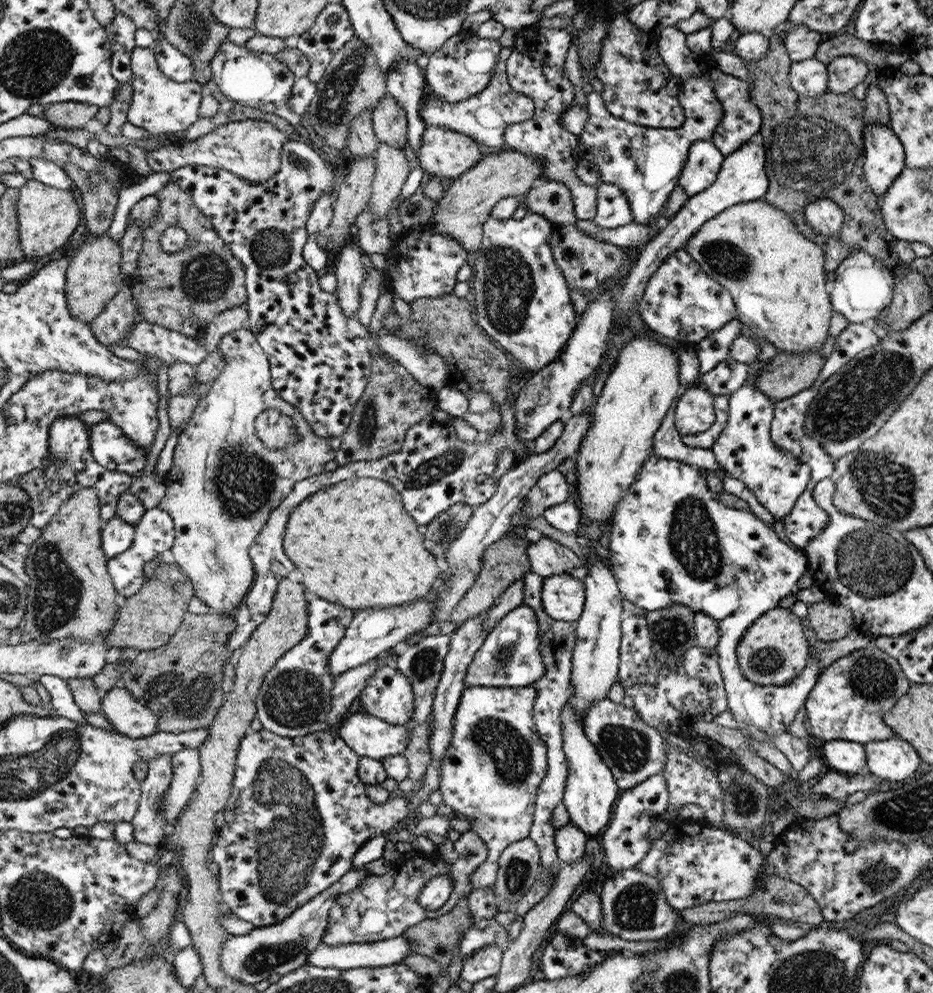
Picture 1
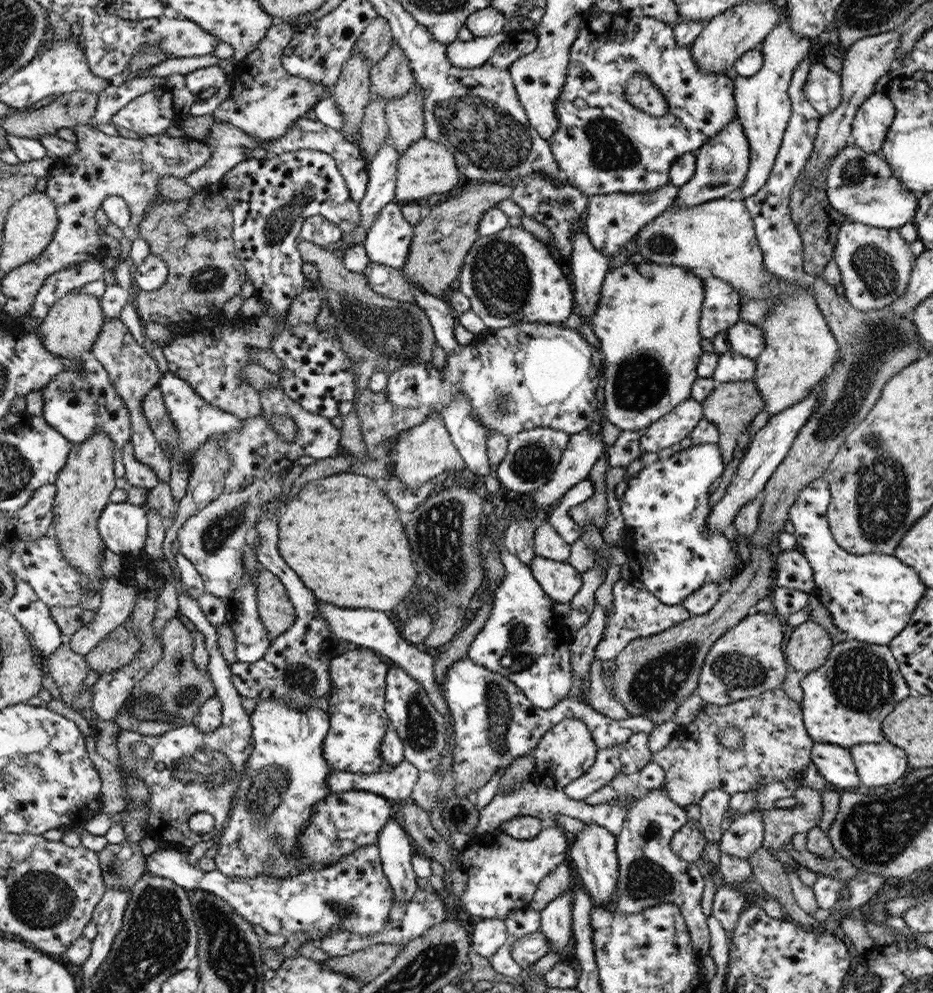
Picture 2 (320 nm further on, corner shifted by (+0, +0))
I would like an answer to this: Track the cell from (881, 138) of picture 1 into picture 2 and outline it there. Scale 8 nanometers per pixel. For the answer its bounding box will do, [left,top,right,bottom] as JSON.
[851,91,895,154]

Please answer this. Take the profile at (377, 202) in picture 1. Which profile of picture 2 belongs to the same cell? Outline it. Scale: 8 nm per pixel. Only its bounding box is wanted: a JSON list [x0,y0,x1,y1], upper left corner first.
[385,84,424,154]

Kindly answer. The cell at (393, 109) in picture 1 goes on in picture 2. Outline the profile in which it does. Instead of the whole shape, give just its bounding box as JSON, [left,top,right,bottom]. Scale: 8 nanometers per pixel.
[371,40,416,100]

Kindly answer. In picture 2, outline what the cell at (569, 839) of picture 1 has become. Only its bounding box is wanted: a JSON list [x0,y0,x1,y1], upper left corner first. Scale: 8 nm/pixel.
[539,888,573,952]

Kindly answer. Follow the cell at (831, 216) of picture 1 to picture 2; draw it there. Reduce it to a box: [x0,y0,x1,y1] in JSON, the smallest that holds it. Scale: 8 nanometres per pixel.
[835,221,915,311]

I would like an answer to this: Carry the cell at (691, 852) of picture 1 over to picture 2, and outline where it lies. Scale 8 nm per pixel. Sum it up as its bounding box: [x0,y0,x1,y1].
[712,883,746,936]

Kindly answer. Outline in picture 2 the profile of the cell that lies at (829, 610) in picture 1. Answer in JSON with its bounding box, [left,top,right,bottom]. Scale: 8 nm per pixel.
[784,620,834,675]

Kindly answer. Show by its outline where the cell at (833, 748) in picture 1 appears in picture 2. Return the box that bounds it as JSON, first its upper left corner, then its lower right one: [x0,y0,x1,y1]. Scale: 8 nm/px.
[811,743,860,788]

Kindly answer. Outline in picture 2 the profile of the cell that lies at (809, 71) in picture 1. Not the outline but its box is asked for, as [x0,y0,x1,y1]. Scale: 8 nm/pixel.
[803,63,842,117]

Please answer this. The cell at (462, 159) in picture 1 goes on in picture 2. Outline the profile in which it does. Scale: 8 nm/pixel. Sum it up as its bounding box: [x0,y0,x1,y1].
[395,137,461,205]

